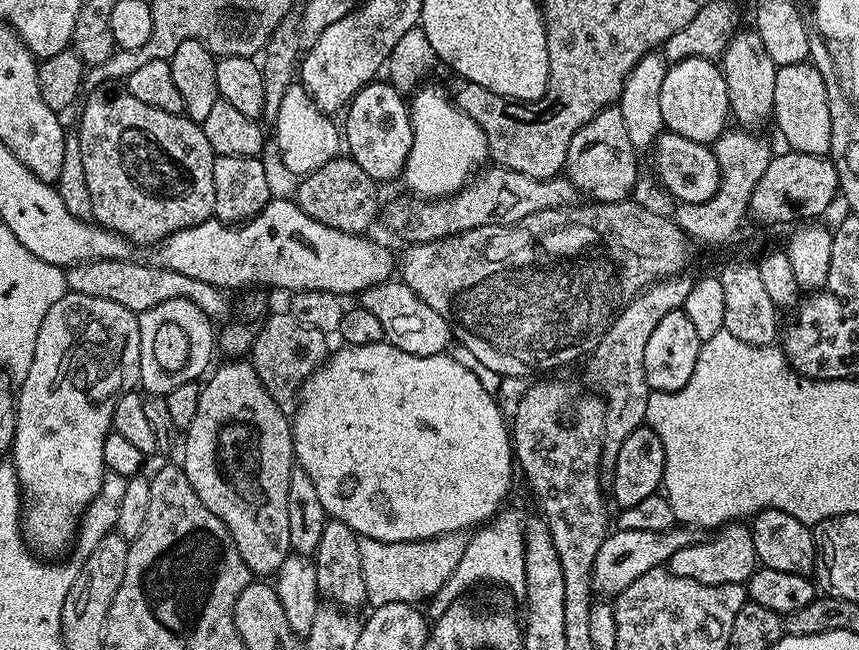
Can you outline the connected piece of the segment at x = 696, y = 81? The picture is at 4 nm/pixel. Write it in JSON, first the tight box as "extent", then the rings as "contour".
{"extent":[662,56,729,145],"contour":[[[700,56],[677,60],[662,78],[662,122],[667,131],[682,134],[699,144],[711,145],[729,127],[726,78],[719,63]]]}

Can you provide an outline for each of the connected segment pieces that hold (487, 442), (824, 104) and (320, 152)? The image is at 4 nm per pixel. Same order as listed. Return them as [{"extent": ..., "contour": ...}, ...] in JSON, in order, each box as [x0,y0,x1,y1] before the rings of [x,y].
[{"extent":[292,342,514,543],"contour":[[[387,342],[371,344],[370,346],[354,346],[344,344],[333,351],[328,359],[321,364],[317,372],[312,373],[304,382],[300,390],[298,403],[292,425],[292,454],[295,463],[314,482],[314,490],[318,490],[318,502],[322,502],[329,517],[338,522],[346,522],[350,530],[356,532],[357,537],[377,539],[379,542],[404,543],[415,540],[430,540],[447,532],[475,529],[485,522],[492,520],[496,513],[508,500],[508,492],[514,483],[514,453],[510,439],[510,424],[500,413],[496,405],[497,397],[488,391],[482,382],[478,382],[476,375],[462,362],[458,362],[451,354],[438,356],[419,356],[406,354]]]},{"extent":[774,62,830,156],"contour":[[[811,62],[779,66],[774,78],[774,125],[784,135],[784,140],[789,149],[802,154],[815,156],[828,156],[830,153],[830,102],[826,98],[826,82],[822,82],[822,74]]]},{"extent":[272,82,342,175],"contour":[[[293,82],[287,88],[286,95],[278,108],[278,114],[272,121],[272,127],[274,127],[272,136],[284,164],[294,175],[308,175],[339,155],[342,148],[342,134],[337,123],[335,126],[331,120],[333,119],[327,113],[322,113],[309,98],[302,84]]]}]

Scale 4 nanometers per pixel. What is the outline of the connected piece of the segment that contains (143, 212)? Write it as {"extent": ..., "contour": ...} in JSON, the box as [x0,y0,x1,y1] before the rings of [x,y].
{"extent":[86,106,217,246],"contour":[[[148,106],[148,112],[136,120],[136,128],[132,128],[132,132],[136,132],[136,144],[132,144],[132,156],[128,156],[128,160],[132,160],[132,168],[128,168],[128,160],[88,160],[86,186],[92,199],[92,220],[101,228],[109,228],[111,232],[125,236],[133,246],[156,246],[178,230],[213,219],[214,162],[217,155],[212,151],[203,127],[185,115],[166,114],[166,110],[154,110],[154,106]]]}

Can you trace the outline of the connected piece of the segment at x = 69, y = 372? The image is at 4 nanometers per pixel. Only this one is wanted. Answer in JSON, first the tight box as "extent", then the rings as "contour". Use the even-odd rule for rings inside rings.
{"extent":[10,290,140,558],"contour":[[[68,290],[64,293],[64,296],[58,298],[52,306],[50,306],[49,312],[45,316],[45,320],[41,324],[41,329],[38,330],[37,345],[34,346],[33,361],[29,363],[28,372],[22,376],[22,379],[18,384],[18,395],[16,398],[16,433],[12,439],[12,446],[10,449],[10,463],[13,468],[16,469],[16,477],[20,483],[20,495],[22,497],[22,515],[20,517],[20,527],[24,533],[24,543],[32,549],[33,553],[39,554],[44,558],[56,558],[59,552],[64,552],[68,548],[68,543],[76,536],[76,528],[78,532],[78,525],[81,523],[82,517],[87,513],[89,504],[96,499],[97,494],[100,492],[100,488],[104,485],[104,478],[106,475],[106,469],[104,466],[104,459],[102,458],[102,442],[107,438],[108,433],[112,431],[112,405],[116,397],[120,395],[122,389],[125,387],[124,379],[127,376],[135,377],[140,371],[140,321],[137,313],[126,310],[126,306],[118,306],[118,302],[110,302],[106,298],[94,298],[90,294],[78,294],[77,292]]]}

